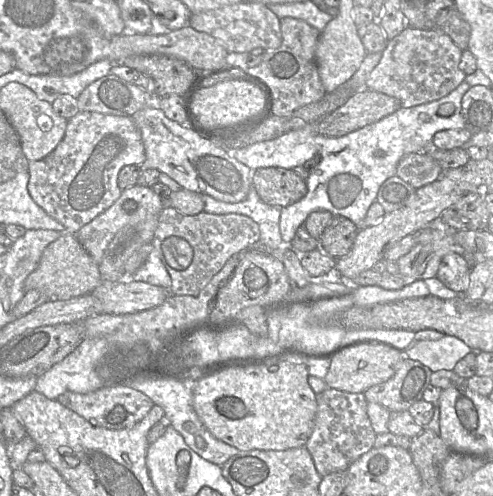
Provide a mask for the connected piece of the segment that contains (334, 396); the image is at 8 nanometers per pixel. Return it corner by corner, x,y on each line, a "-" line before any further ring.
326,388
317,394
317,413
312,434
305,448
311,454
318,473
323,477
346,471
353,462
374,447
376,433
367,413
363,393
348,393

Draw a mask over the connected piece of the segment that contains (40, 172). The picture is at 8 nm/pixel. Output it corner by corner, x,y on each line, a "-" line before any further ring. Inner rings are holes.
79,111
68,120
65,135
56,148
41,160
29,161
28,192
37,205
65,227
67,233
76,234
81,227
107,210
120,197
120,170
127,165
143,164
145,160
141,132
131,116

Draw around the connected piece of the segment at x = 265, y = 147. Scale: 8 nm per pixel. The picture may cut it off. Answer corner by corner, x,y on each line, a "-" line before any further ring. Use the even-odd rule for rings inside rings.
464,80
457,88
441,99
420,104
417,106
401,107
392,114
385,116
379,121
355,130
341,137
327,137
320,135
316,131
316,123
308,123
301,128
291,130
275,139
252,144
250,146
227,151
228,154
249,167
252,171
260,168
279,167
293,170
302,166
305,162
314,159
315,165
306,180
307,194
300,201
281,208
280,214
280,235
285,245
289,245
293,240
296,231
303,226
307,217
315,211
328,211
333,216
343,216
352,221
356,226
360,224
373,202
376,201
377,193
381,185
390,177
396,175
397,165
401,158
410,153
429,153
433,147
433,137
435,133
442,130
464,129
465,124
461,114
462,97
470,88
-
442,104
454,104
454,113
449,117
437,115
437,111

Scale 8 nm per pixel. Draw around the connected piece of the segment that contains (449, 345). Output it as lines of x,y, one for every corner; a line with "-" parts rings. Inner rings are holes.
444,335
439,340
423,340
403,351
405,356
419,361
432,372
453,370
459,360
472,349
457,337

